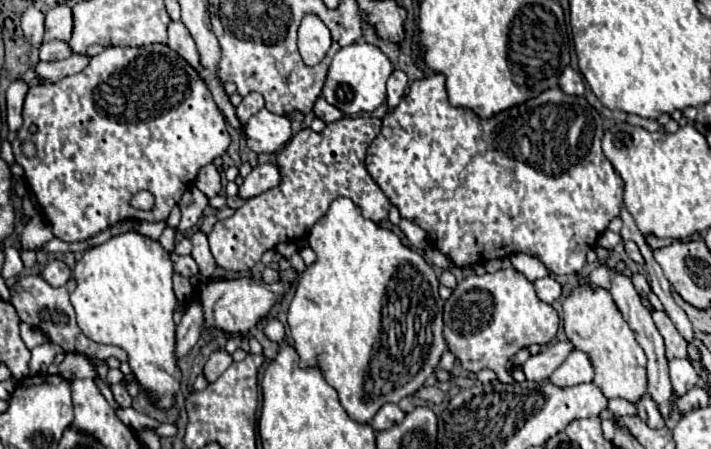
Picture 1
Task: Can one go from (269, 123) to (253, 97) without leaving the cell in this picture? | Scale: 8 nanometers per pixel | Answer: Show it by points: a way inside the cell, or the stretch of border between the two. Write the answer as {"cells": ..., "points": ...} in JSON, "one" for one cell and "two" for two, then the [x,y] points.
{"cells":"two","points":[[247,122],[254,114],[257,114],[260,110],[262,110],[262,108],[265,107]]}

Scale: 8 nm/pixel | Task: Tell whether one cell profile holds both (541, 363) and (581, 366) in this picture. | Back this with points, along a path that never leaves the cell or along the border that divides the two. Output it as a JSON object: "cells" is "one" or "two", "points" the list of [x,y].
{"cells":"two","points":[[549,381],[550,376],[552,376],[552,374],[566,361],[566,358],[568,358],[568,356],[575,349]]}

